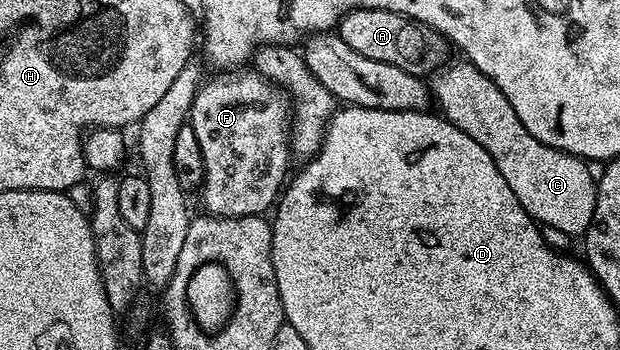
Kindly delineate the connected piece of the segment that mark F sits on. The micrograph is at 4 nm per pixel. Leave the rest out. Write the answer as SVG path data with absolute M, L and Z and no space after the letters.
M235 68L215 75L211 82L209 79L199 86L188 119L189 126L196 132L196 140L200 140L200 153L204 156L204 180L200 187L202 206L206 209L203 211L216 218L265 215L265 210L269 211L277 203L288 178L286 169L292 159L291 99L281 86L253 68Z

